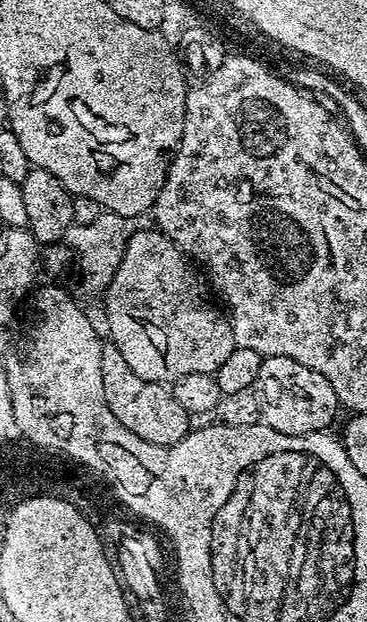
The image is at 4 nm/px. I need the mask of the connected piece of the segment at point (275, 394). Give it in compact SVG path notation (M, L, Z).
M264 357L257 382L257 392L261 399L261 421L273 431L281 431L285 435L306 435L330 430L335 416L341 412L339 397L333 391L329 379L309 367L305 363L297 363L292 357Z

